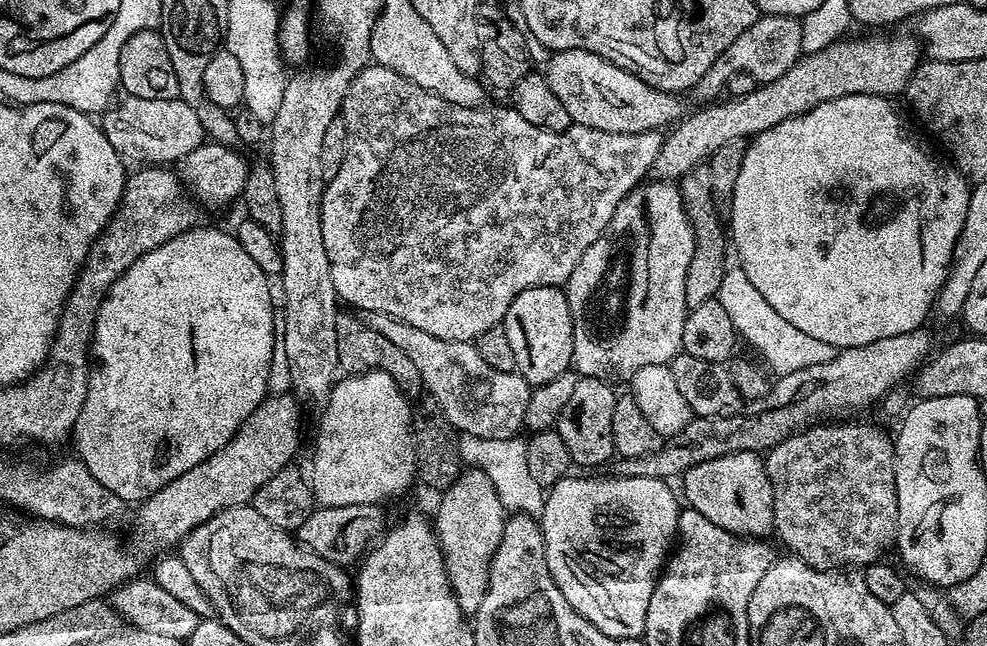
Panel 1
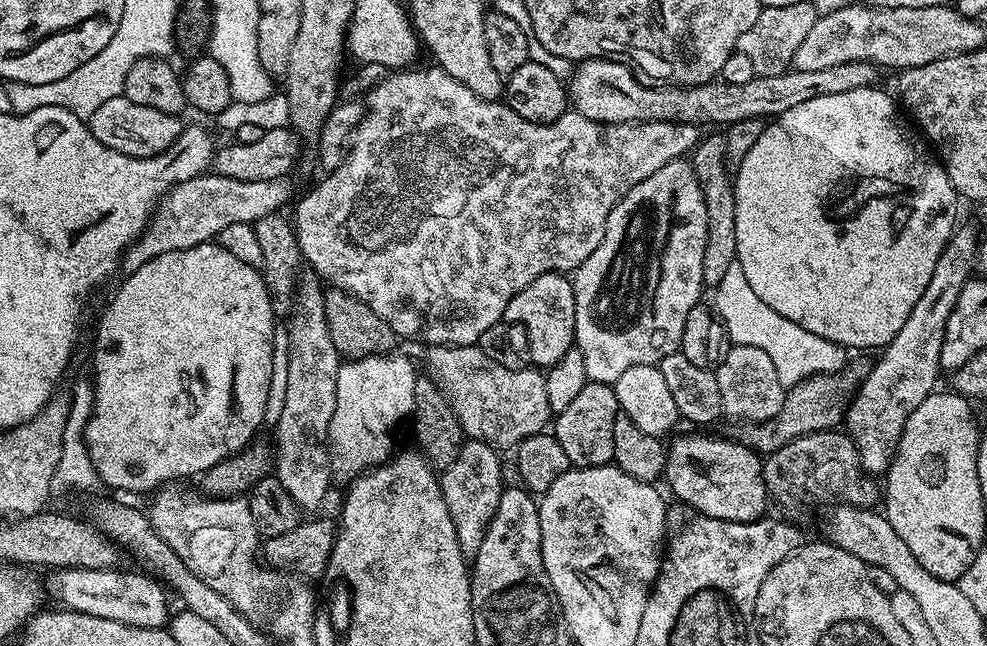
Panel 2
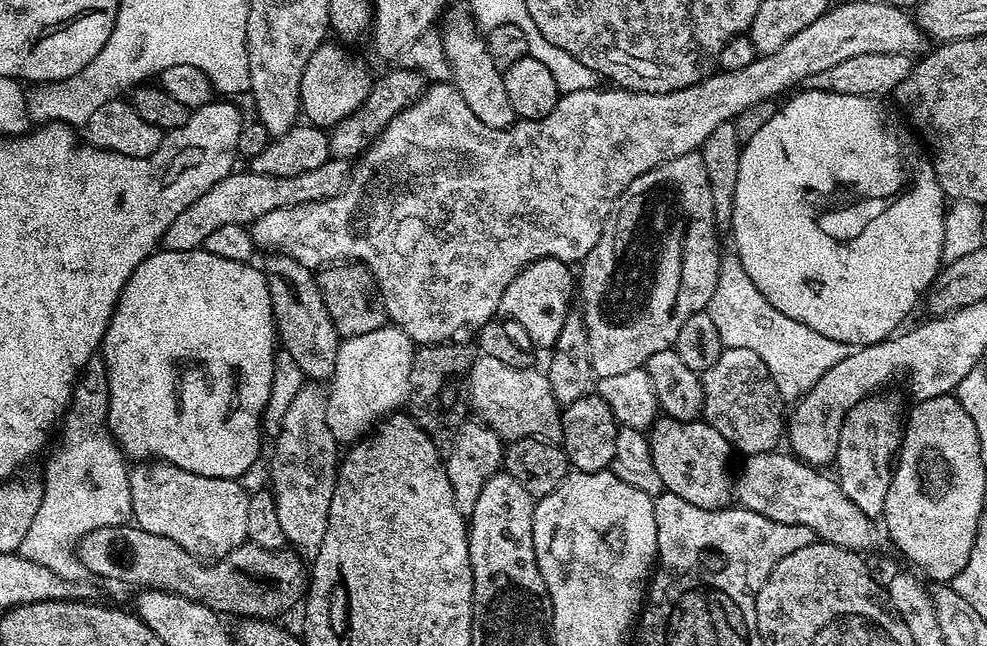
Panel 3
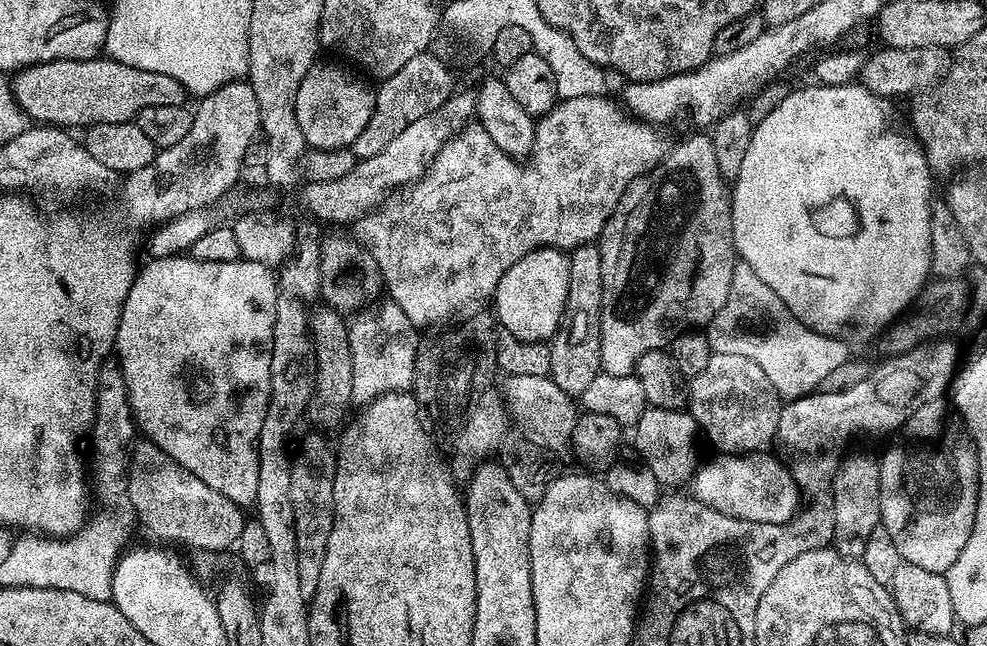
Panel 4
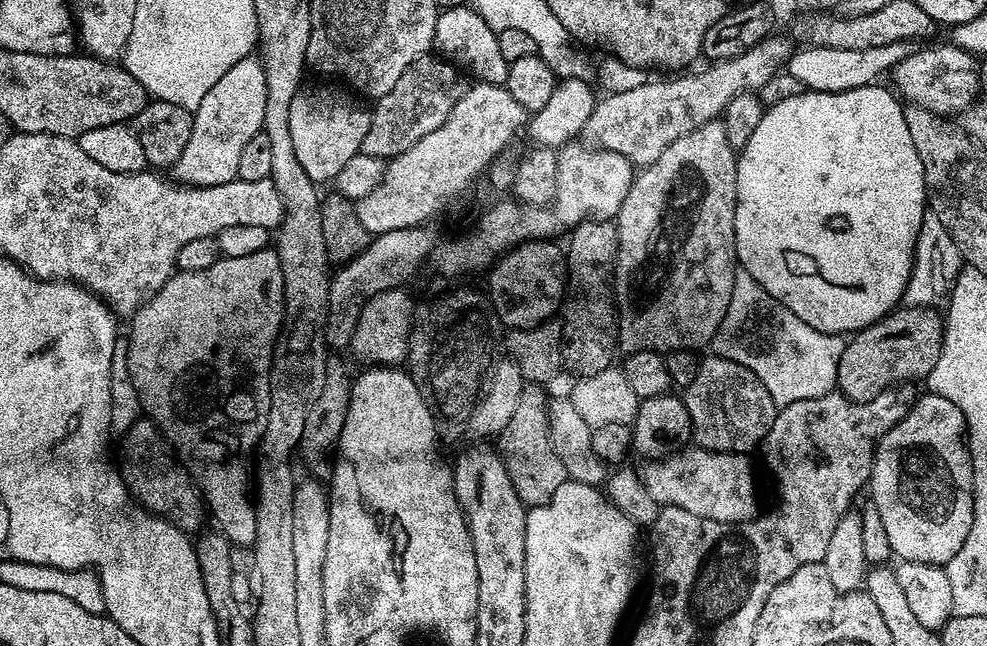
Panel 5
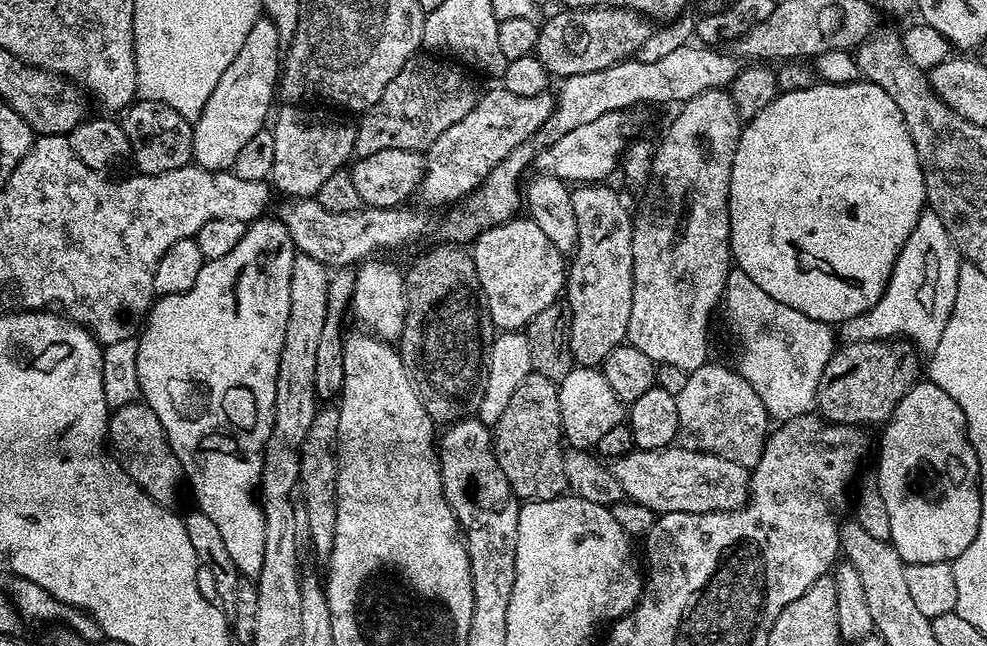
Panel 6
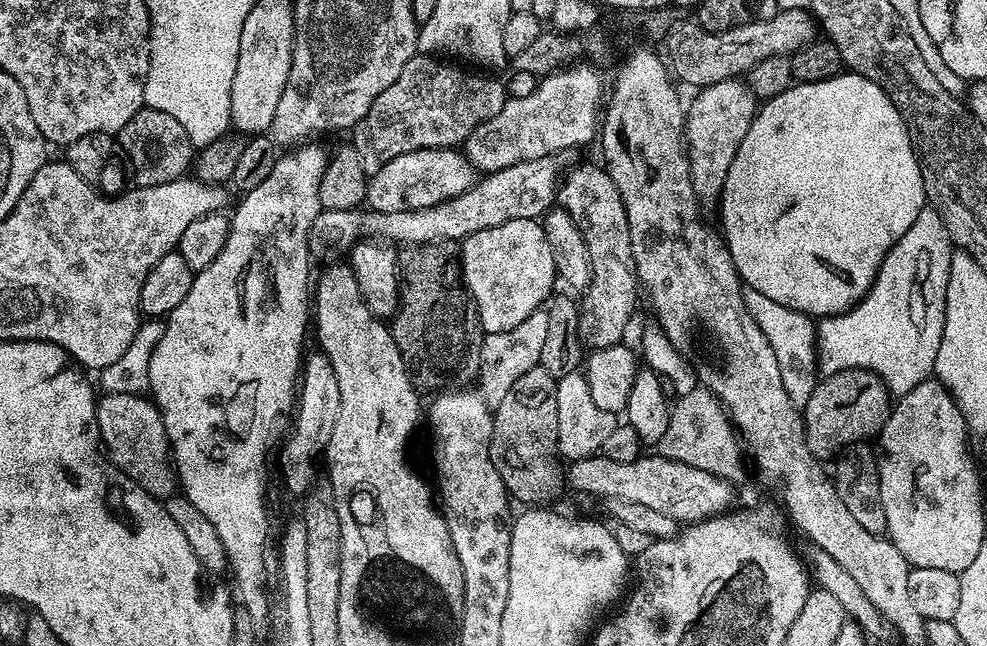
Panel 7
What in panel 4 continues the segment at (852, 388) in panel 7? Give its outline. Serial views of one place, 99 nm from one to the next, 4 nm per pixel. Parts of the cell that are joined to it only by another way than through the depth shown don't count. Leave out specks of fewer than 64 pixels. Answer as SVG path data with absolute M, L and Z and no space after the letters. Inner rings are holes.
M936 278L924 285L919 296L913 300L901 316L897 316L883 333L885 353L899 354L917 348L933 340L951 337L964 320L964 311L970 308L970 288L960 278Z

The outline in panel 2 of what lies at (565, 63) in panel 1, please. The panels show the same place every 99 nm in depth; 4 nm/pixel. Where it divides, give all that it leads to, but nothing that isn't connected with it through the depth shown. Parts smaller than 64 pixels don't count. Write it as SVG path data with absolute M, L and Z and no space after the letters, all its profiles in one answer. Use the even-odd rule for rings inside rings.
M581 60L567 81L566 87L570 104L586 118L603 124L641 124L651 120L661 120L671 124L721 124L727 126L734 122L742 122L742 118L775 118L786 114L786 110L794 110L794 106L802 106L802 102L810 102L810 98L822 98L826 94L846 94L846 90L862 90L873 87L877 83L877 65L859 60L858 62L842 62L842 66L830 66L827 70L798 70L795 66L782 74L755 76L750 82L739 86L730 86L719 78L708 84L693 84L690 88L678 88L674 84L657 84L655 86L642 83L635 72L626 64L613 60Z

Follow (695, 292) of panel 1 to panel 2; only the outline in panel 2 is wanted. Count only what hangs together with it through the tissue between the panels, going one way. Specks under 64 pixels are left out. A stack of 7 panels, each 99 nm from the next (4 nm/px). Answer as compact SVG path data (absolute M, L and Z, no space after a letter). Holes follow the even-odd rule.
M723 135L708 136L699 141L690 153L690 163L702 186L702 198L706 202L706 255L702 257L702 278L705 285L722 282L726 270L736 263L736 189L734 176L726 158L726 142Z

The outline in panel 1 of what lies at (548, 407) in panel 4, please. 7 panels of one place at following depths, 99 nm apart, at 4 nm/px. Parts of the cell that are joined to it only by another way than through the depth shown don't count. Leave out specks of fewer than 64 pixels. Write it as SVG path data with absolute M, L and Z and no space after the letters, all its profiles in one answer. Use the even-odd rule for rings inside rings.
M369 312L366 323L382 338L390 338L410 362L420 372L420 383L427 395L446 414L457 433L477 435L478 438L510 439L524 428L526 408L530 402L530 387L517 371L494 370L488 365L482 354L478 354L475 343L466 340L447 340L434 338L434 334L426 334L426 330L418 330L418 326L410 326L410 322L402 322L398 318L390 318L390 314Z

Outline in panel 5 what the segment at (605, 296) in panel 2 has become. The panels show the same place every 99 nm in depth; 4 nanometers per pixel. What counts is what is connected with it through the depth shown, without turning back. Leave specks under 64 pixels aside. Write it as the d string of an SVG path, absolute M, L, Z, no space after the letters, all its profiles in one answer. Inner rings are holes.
M719 119L706 122L690 134L682 134L678 142L670 142L653 164L641 167L635 173L630 190L616 211L614 223L618 234L618 250L616 263L612 269L612 290L616 305L616 338L621 353L655 352L657 350L697 350L703 344L711 345L716 339L716 331L726 318L726 310L730 306L730 294L734 290L734 282L738 271L736 243L734 242L734 210L736 209L736 158L737 149L730 146L730 138L726 138L726 130Z

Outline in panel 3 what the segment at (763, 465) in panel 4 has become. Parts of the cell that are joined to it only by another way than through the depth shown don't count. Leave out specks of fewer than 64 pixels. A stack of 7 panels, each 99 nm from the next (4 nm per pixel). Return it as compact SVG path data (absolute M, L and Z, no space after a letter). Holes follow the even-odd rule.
M773 450L757 456L749 456L743 462L740 473L734 476L734 500L737 505L754 514L762 514L762 518L770 518L774 522L786 522L794 526L806 526L816 532L817 537L825 544L833 544L851 552L872 554L886 544L886 532L873 517L862 514L846 494L842 494L839 484L831 475L823 476L823 471L817 470L811 464L796 459L787 451Z

